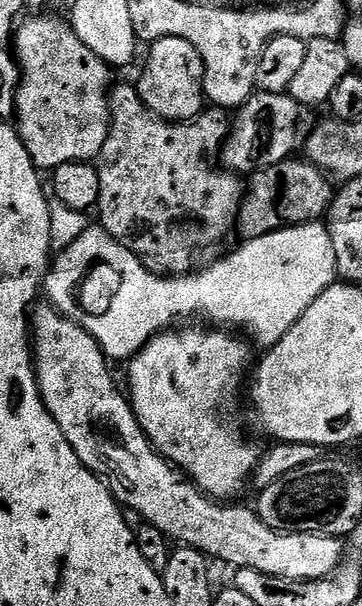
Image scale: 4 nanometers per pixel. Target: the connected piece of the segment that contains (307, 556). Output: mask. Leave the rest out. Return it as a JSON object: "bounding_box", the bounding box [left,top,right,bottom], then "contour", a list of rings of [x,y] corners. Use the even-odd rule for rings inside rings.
{"bounding_box":[30,303,345,581],"contour":[[[47,303],[35,306],[30,317],[30,333],[36,382],[40,388],[40,397],[50,411],[54,423],[62,427],[66,443],[74,447],[78,459],[104,484],[117,505],[129,514],[137,513],[141,522],[158,527],[173,542],[189,549],[199,549],[213,562],[225,561],[233,570],[253,569],[262,575],[270,575],[287,581],[320,581],[331,577],[332,573],[345,560],[345,542],[339,537],[323,537],[313,533],[280,533],[271,529],[260,518],[255,508],[243,509],[240,503],[221,503],[191,484],[187,477],[175,465],[164,460],[153,449],[148,437],[142,431],[131,404],[123,392],[116,390],[112,382],[112,373],[108,370],[109,358],[105,357],[98,343],[78,323],[53,309]]]}

